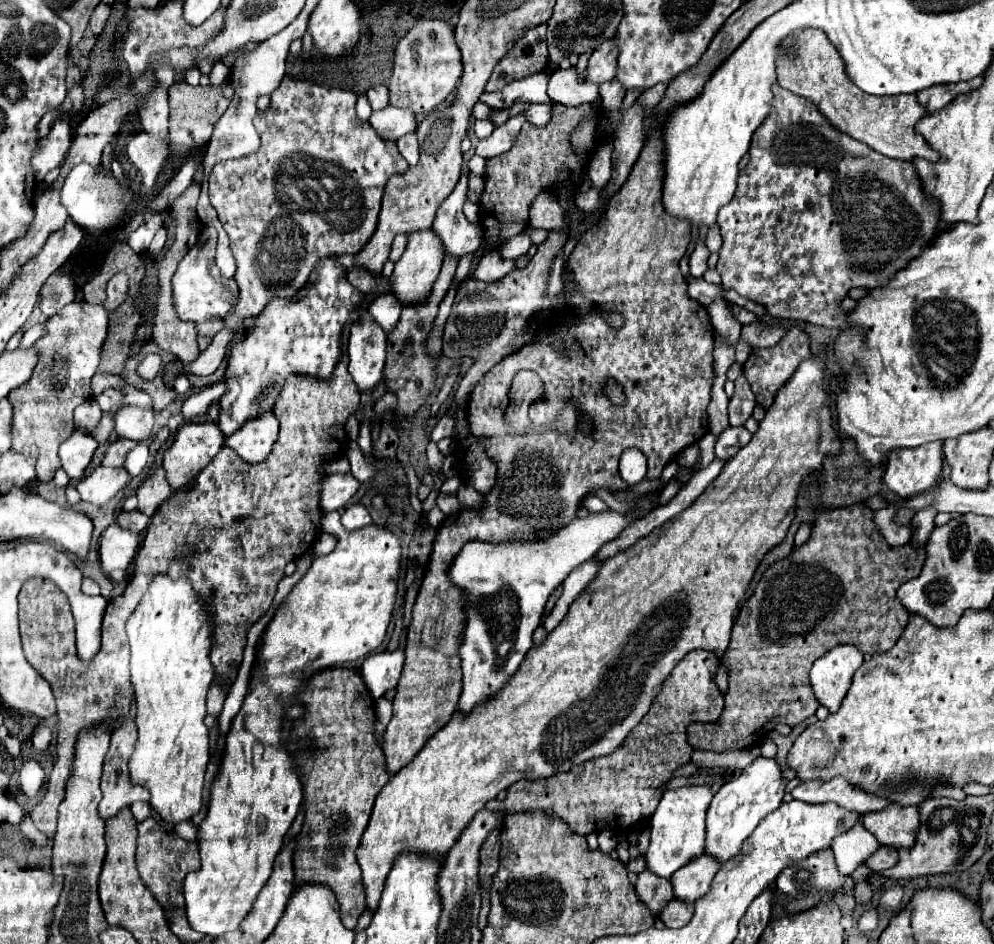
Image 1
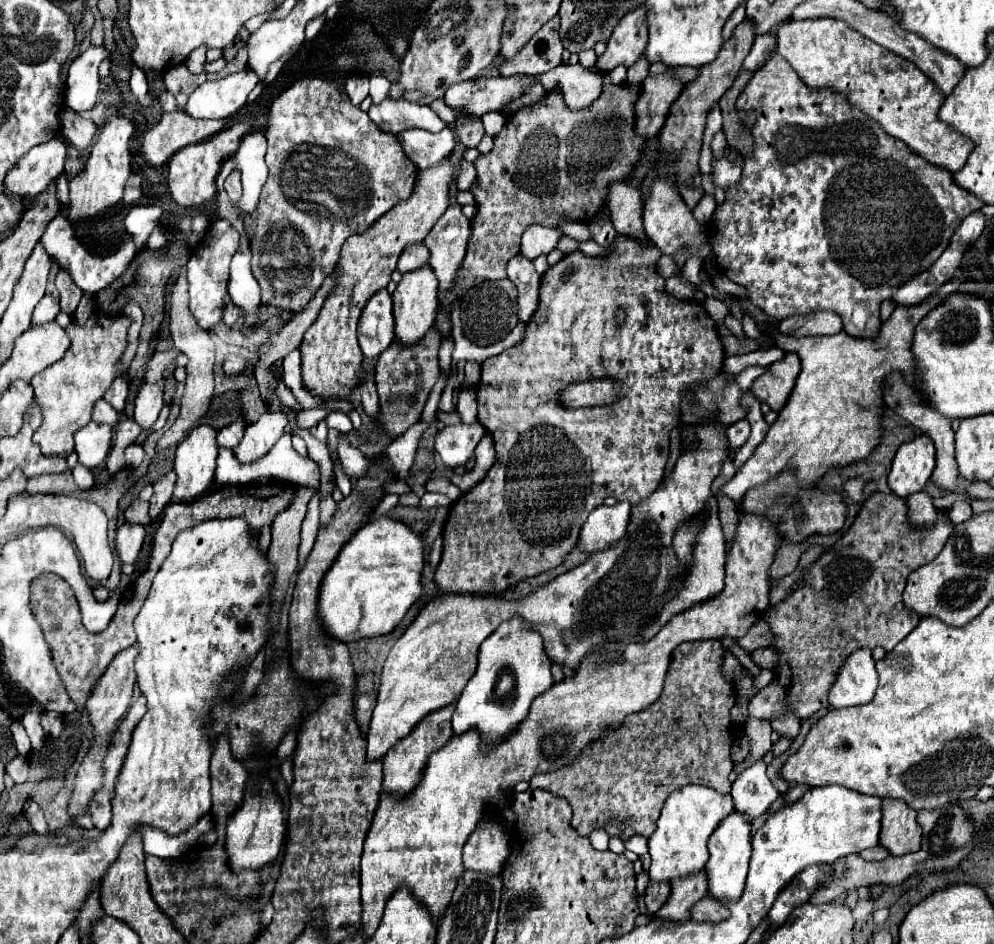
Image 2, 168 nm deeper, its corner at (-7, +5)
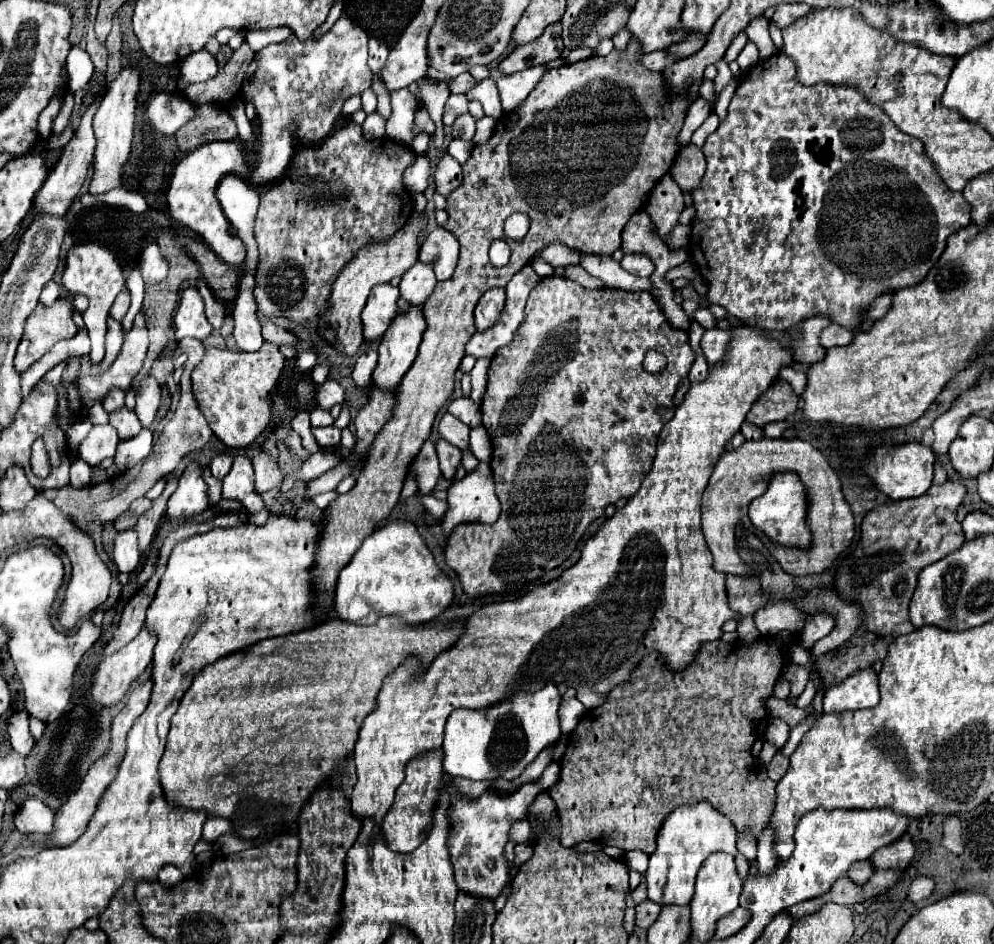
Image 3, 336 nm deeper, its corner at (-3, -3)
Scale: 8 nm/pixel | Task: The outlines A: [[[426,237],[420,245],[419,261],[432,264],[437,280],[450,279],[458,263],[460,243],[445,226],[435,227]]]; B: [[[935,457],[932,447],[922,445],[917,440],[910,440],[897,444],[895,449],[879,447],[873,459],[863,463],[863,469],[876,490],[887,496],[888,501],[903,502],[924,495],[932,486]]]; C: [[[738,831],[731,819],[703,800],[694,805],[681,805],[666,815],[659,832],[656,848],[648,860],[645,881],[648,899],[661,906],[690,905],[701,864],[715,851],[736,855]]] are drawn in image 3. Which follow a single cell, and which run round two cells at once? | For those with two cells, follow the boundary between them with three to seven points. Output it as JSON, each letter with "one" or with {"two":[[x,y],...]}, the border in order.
{"A":"one","B":"one","C":"one"}

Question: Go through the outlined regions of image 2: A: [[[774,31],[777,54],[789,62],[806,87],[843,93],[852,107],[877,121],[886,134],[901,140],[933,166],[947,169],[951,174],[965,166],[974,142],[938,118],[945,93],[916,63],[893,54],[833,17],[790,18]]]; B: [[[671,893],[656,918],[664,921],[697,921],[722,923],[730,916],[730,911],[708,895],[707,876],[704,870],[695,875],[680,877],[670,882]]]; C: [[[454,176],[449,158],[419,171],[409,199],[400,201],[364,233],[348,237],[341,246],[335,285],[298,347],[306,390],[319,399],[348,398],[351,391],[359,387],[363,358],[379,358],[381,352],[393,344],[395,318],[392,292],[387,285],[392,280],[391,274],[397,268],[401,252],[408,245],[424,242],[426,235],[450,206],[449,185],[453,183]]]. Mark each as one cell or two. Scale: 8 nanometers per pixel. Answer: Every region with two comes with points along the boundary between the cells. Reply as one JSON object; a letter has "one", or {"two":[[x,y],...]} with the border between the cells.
{"A":"one","B":{"two":[[707,894],[690,909],[691,919]]},"C":{"two":[[386,288],[377,290],[368,299],[357,321],[357,340],[361,353],[364,356]]}}

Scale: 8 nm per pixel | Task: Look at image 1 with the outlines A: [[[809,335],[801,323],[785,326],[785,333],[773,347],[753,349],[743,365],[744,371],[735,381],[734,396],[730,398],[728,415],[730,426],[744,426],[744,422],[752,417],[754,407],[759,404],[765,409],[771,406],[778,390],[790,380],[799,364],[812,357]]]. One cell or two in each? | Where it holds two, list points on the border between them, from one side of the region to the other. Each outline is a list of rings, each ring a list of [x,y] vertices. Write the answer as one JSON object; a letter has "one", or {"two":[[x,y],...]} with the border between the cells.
{"A":{"two":[[743,374],[750,389],[757,403]]}}

